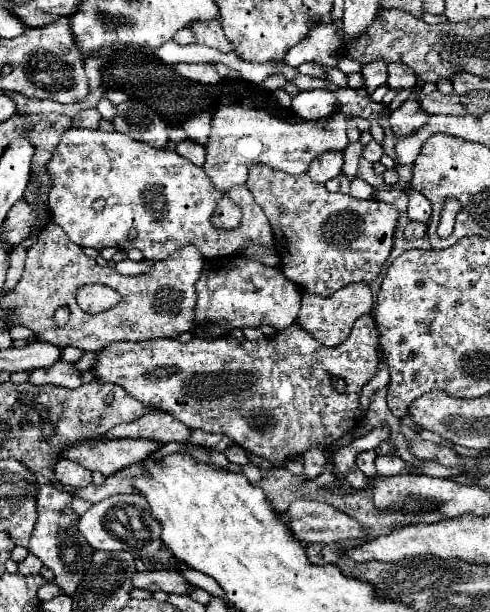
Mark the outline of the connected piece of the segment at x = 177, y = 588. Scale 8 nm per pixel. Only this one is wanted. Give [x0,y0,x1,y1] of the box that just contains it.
[133,571,191,595]

